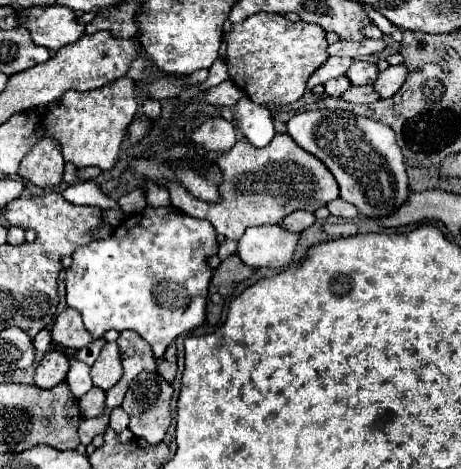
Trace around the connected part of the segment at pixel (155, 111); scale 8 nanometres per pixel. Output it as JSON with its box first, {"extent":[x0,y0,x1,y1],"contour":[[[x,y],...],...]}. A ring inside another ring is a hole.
{"extent":[142,98,160,120],"contour":[[[148,98],[148,100],[144,100],[144,104],[142,104],[142,110],[144,110],[144,116],[146,116],[146,118],[150,118],[150,120],[156,120],[156,118],[160,116],[160,102],[158,102],[158,100],[152,100],[152,98]]]}

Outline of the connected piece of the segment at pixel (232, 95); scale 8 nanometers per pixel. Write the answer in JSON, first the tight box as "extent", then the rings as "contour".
{"extent":[206,80,246,106],"contour":[[[230,80],[214,86],[212,90],[206,92],[206,102],[214,104],[214,106],[234,106],[238,100],[242,100],[242,96],[246,96],[244,90],[240,90],[238,86],[234,86]]]}

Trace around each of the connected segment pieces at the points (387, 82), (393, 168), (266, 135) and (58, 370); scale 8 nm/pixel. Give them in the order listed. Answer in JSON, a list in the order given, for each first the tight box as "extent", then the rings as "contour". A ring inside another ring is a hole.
[{"extent":[374,64,408,98],"contour":[[[404,64],[388,66],[386,70],[382,70],[378,74],[378,80],[374,82],[374,88],[382,98],[390,98],[394,92],[400,90],[400,86],[402,86],[402,82],[406,82],[406,78],[408,78],[408,70],[406,70]]]},{"extent":[286,110,410,216],"contour":[[[314,110],[296,114],[286,126],[288,134],[300,148],[326,164],[340,186],[340,198],[354,204],[362,216],[388,216],[408,198],[410,190],[402,150],[390,126],[342,110]]]},{"extent":[240,116,276,148],"contour":[[[260,116],[260,124],[240,124],[240,132],[258,148],[266,146],[276,134],[272,116]]]},{"extent":[34,350,70,388],"contour":[[[50,350],[40,360],[34,382],[38,388],[54,388],[66,380],[68,368],[70,368],[70,362],[68,362],[66,354],[58,352],[58,350]]]}]

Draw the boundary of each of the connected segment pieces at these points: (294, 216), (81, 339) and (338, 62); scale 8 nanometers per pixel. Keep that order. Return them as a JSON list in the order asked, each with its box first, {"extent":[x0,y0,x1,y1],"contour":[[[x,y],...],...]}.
[{"extent":[280,210,314,234],"contour":[[[298,210],[298,212],[292,212],[290,216],[286,216],[280,224],[282,224],[282,228],[284,230],[288,230],[288,232],[296,232],[296,234],[300,234],[302,230],[306,230],[306,228],[310,228],[312,224],[314,224],[314,214],[312,212],[304,212],[304,210]]]},{"extent":[52,308,94,350],"contour":[[[64,308],[64,312],[60,312],[60,316],[56,318],[56,324],[52,326],[52,340],[60,346],[76,350],[94,342],[94,338],[82,324],[82,316],[70,308]]]},{"extent":[308,56,354,90],"contour":[[[330,56],[330,58],[310,76],[310,80],[308,80],[308,90],[312,90],[316,84],[324,84],[324,82],[330,80],[330,78],[336,78],[336,76],[346,74],[346,70],[350,68],[352,62],[354,62],[354,60],[350,60],[350,58],[334,58],[334,56]]]}]

